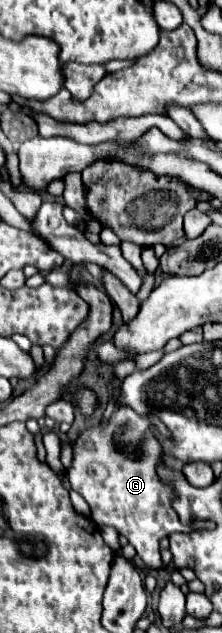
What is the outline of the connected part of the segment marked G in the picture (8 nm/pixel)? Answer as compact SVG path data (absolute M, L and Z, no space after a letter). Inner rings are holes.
M119 406L105 428L97 426L81 432L73 444L73 456L67 478L73 490L87 500L91 518L99 526L115 526L149 568L163 570L165 564L159 554L159 540L171 532L187 532L187 526L179 522L177 512L171 508L171 490L161 484L155 472L163 452L149 430L149 422L131 408Z

